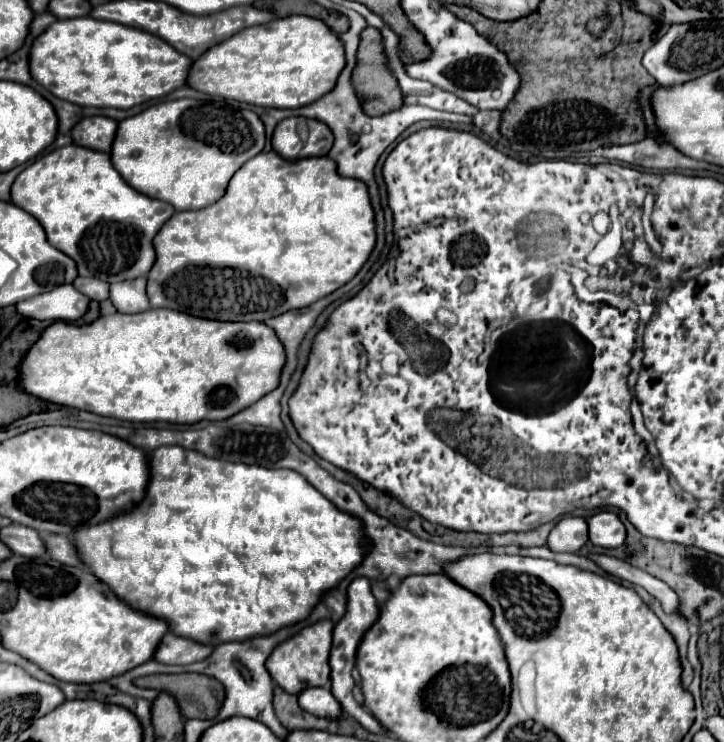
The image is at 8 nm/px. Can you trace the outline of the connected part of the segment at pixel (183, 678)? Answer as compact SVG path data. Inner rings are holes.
M203 673L149 675L143 677L139 685L171 693L177 699L185 719L213 719L225 699L223 685Z

